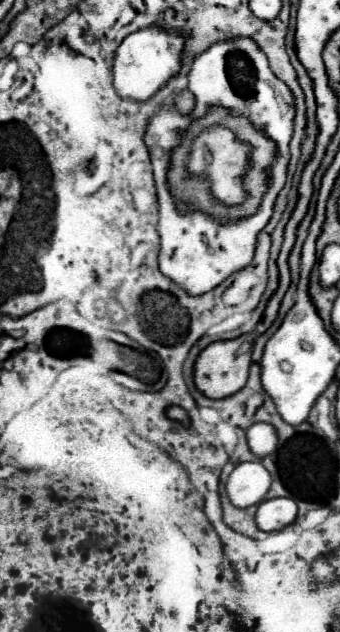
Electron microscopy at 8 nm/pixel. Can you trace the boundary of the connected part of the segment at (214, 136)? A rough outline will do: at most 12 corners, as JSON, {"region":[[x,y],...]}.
{"region":[[227,128],[201,134],[189,170],[217,200],[245,200],[247,146]]}

